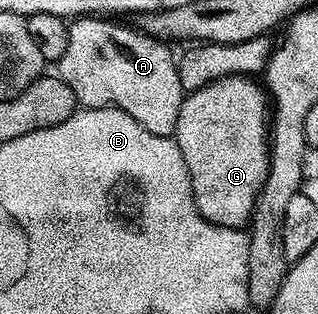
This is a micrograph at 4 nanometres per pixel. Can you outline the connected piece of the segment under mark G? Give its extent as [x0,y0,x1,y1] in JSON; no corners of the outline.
[175,75,271,229]

